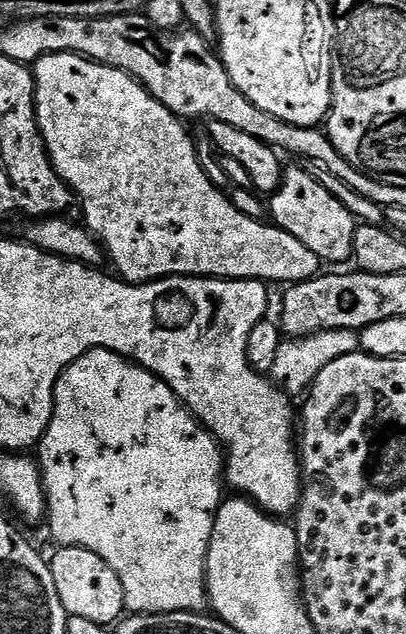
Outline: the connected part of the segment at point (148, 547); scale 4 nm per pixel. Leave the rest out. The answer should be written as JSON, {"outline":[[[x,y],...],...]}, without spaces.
{"outline":[[[93,347],[93,348],[92,348],[92,350],[91,350],[91,351],[87,351],[87,352],[86,352],[86,353],[85,353],[85,354],[84,354],[84,355],[83,355],[83,356],[82,356],[82,357],[78,357],[78,358],[77,358],[77,359],[76,359],[76,360],[75,360],[75,361],[74,361],[74,362],[72,362],[72,364],[70,364],[70,366],[69,366],[69,367],[67,367],[67,369],[66,369],[66,370],[64,370],[64,371],[62,371],[62,372],[60,372],[60,380],[59,380],[59,381],[57,381],[57,383],[56,383],[56,389],[55,389],[55,391],[53,391],[53,392],[52,392],[52,416],[51,416],[51,417],[50,417],[50,425],[49,425],[49,426],[48,426],[48,428],[47,428],[47,429],[46,429],[46,433],[45,433],[45,434],[44,434],[44,438],[43,438],[43,439],[41,439],[41,440],[40,440],[40,442],[39,442],[39,444],[38,444],[38,452],[39,452],[39,451],[40,451],[40,459],[39,459],[39,458],[38,458],[38,466],[39,466],[39,468],[40,468],[40,480],[41,480],[41,481],[42,481],[42,482],[44,482],[44,497],[45,497],[45,500],[46,500],[46,524],[47,524],[47,523],[48,523],[48,527],[49,527],[49,529],[50,529],[50,530],[52,530],[52,535],[53,535],[53,537],[54,537],[54,538],[56,538],[56,539],[57,539],[57,540],[56,540],[56,541],[55,541],[55,542],[56,542],[56,543],[57,543],[57,544],[60,544],[60,545],[63,545],[63,546],[65,546],[65,547],[81,547],[81,548],[82,548],[82,549],[90,549],[90,553],[98,553],[98,557],[102,557],[102,561],[106,561],[106,565],[110,565],[110,569],[114,569],[114,570],[115,570],[115,571],[116,571],[116,572],[117,572],[117,573],[118,573],[118,581],[122,581],[122,589],[123,589],[123,590],[124,590],[124,606],[125,606],[125,608],[127,608],[127,610],[128,610],[128,611],[129,611],[129,612],[132,612],[132,613],[139,613],[139,614],[142,614],[142,615],[165,615],[165,614],[166,614],[166,613],[170,613],[170,612],[171,612],[171,611],[195,611],[195,612],[197,612],[197,613],[200,613],[200,612],[203,612],[203,611],[204,611],[204,610],[205,610],[205,607],[206,607],[206,576],[207,576],[207,573],[208,573],[208,546],[209,546],[209,545],[210,545],[210,541],[211,541],[211,540],[212,540],[212,530],[213,530],[213,529],[214,529],[214,521],[215,521],[215,520],[216,520],[216,511],[217,511],[217,509],[218,509],[218,508],[220,508],[220,505],[221,505],[221,502],[222,502],[222,494],[221,494],[221,495],[220,495],[220,483],[221,483],[221,487],[222,487],[222,480],[223,480],[223,479],[224,479],[224,460],[225,460],[225,458],[226,458],[226,455],[225,455],[225,452],[224,452],[224,451],[223,451],[223,450],[222,450],[222,448],[221,448],[221,446],[220,446],[220,444],[219,444],[219,443],[217,443],[217,442],[216,442],[216,439],[215,439],[215,437],[213,437],[213,435],[212,435],[212,434],[211,434],[211,433],[210,433],[210,432],[209,432],[209,431],[208,431],[208,430],[206,430],[206,428],[205,428],[205,427],[203,427],[203,425],[202,425],[202,424],[201,424],[201,423],[200,423],[200,422],[198,422],[198,420],[196,420],[196,418],[195,418],[195,417],[194,417],[194,416],[193,416],[193,415],[192,415],[192,413],[191,413],[191,411],[189,411],[189,410],[188,410],[188,408],[187,408],[187,407],[185,407],[185,406],[184,406],[184,404],[183,404],[183,403],[181,403],[181,402],[180,402],[180,398],[179,398],[179,397],[177,397],[177,395],[175,395],[175,394],[174,394],[174,392],[172,392],[172,390],[171,390],[171,389],[170,389],[170,385],[166,385],[166,384],[165,384],[165,383],[163,383],[163,382],[162,382],[162,381],[161,381],[161,380],[160,380],[160,379],[159,379],[159,377],[157,377],[157,375],[156,375],[156,374],[154,374],[154,372],[153,372],[153,371],[148,371],[148,370],[146,370],[146,369],[145,369],[145,367],[140,367],[140,366],[139,366],[139,365],[138,365],[138,364],[137,364],[137,363],[133,363],[133,362],[132,362],[132,360],[131,360],[131,359],[125,359],[125,358],[124,358],[124,356],[123,356],[123,355],[119,355],[119,354],[118,354],[118,353],[114,353],[114,352],[113,352],[113,351],[107,351],[107,349],[106,349],[106,348],[105,348],[105,347]]]}

